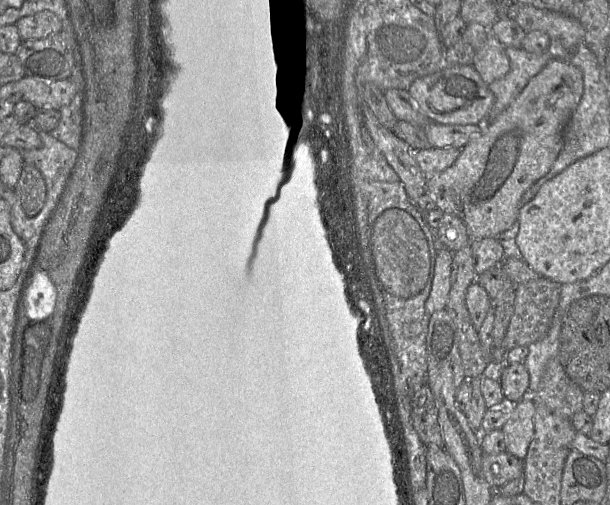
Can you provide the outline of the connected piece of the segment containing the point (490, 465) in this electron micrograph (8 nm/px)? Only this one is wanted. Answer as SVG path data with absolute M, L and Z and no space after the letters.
M504 451L499 454L483 454L482 474L492 488L504 486L513 479L523 475L523 462Z

